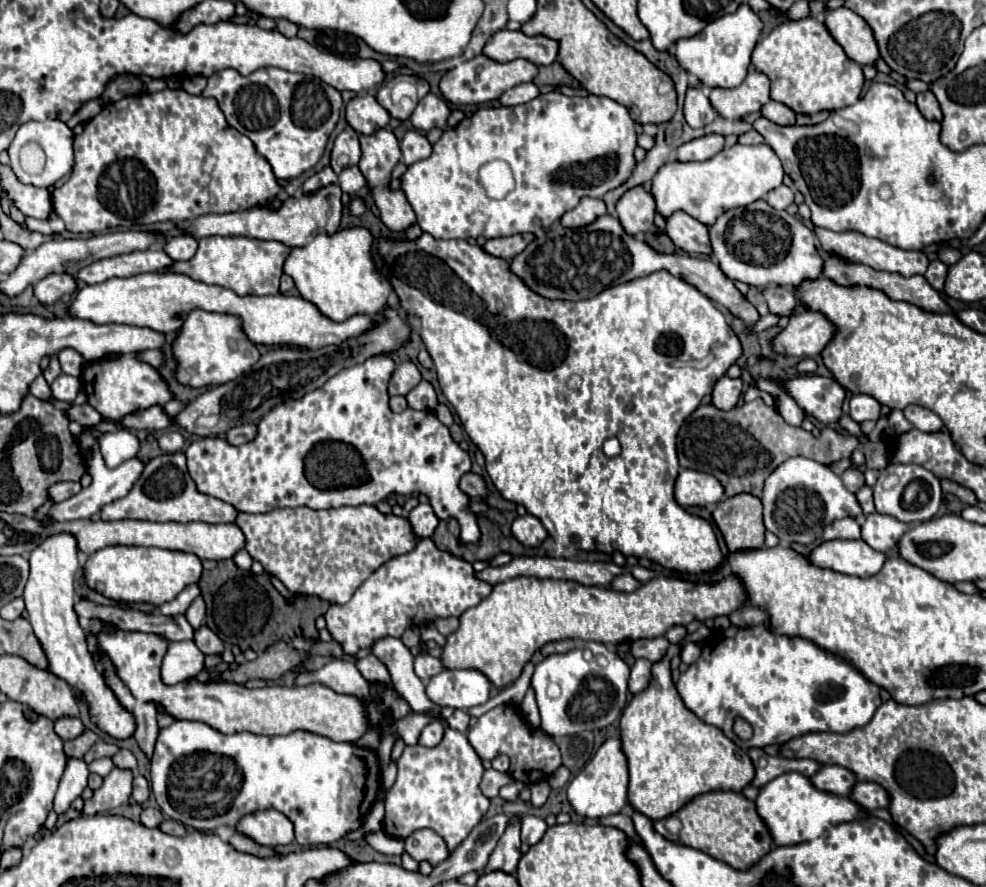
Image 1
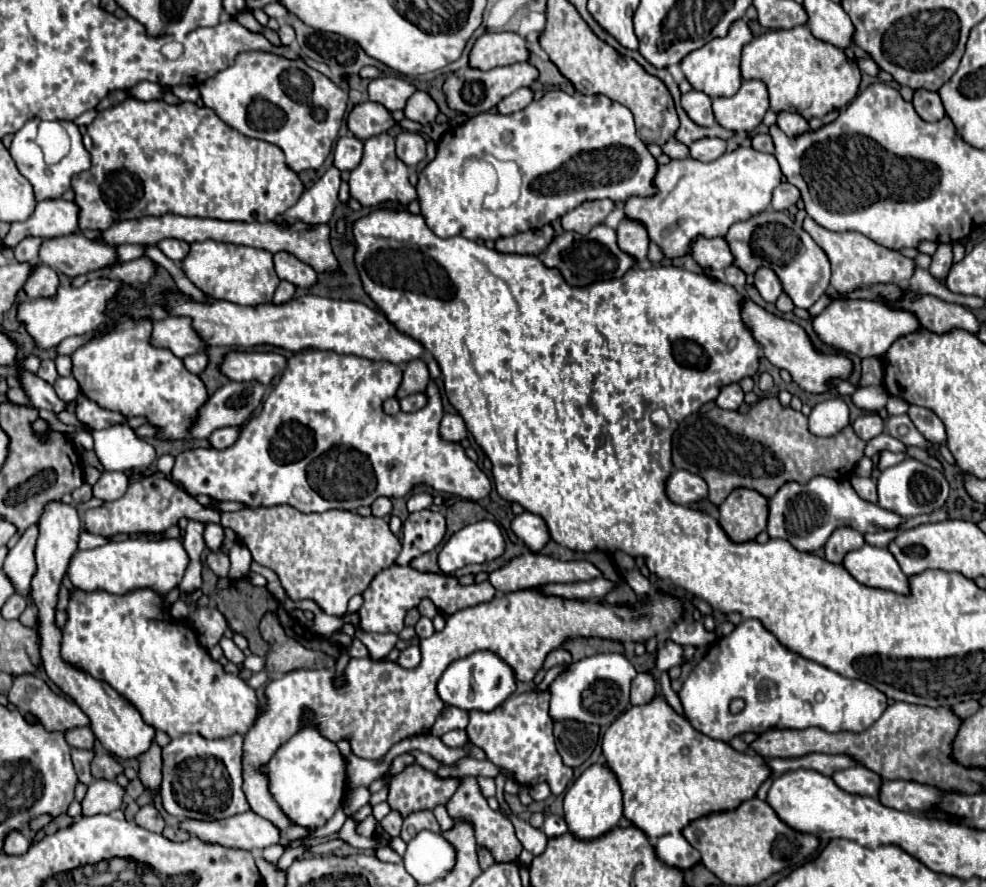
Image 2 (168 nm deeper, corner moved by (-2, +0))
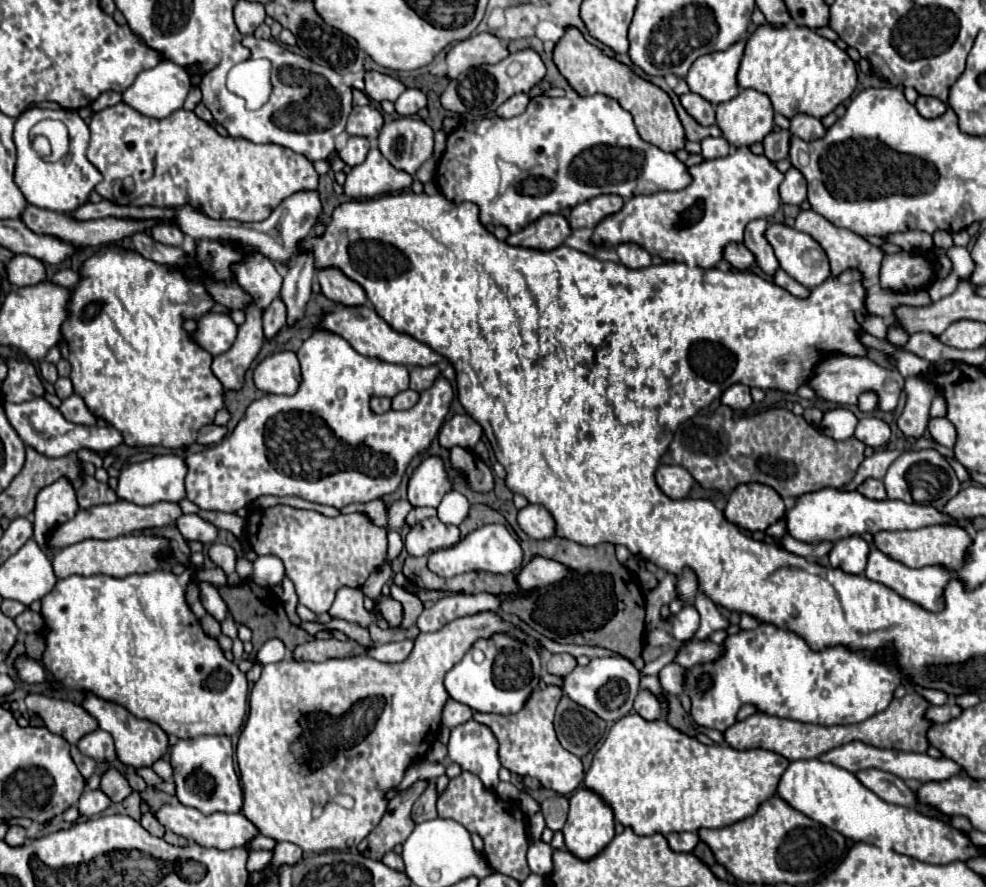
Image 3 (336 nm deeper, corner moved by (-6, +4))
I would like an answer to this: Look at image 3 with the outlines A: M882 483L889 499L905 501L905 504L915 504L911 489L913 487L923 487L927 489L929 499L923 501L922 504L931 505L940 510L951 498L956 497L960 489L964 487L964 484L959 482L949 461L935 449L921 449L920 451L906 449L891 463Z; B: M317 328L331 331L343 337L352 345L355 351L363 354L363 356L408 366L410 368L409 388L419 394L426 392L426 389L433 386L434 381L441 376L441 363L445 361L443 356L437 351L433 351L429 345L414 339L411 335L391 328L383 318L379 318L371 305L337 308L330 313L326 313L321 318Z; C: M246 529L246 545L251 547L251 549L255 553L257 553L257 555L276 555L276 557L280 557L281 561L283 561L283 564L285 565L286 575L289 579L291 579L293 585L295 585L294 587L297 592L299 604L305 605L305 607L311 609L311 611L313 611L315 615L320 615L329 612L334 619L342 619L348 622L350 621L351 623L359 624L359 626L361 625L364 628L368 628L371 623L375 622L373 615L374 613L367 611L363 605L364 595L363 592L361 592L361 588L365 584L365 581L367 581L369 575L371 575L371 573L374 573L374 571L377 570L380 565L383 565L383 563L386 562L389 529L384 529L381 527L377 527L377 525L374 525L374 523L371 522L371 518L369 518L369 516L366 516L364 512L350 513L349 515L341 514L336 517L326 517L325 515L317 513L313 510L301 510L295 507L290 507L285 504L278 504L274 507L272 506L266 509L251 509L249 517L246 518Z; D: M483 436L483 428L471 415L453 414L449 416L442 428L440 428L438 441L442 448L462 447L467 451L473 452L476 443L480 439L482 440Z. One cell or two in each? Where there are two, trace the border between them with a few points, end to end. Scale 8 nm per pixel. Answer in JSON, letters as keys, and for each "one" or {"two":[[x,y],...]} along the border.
{"A":"one","B":{"two":[[440,365],[436,363],[411,365],[409,367]]},"C":{"two":[[360,588],[342,586],[333,597],[328,611]]},"D":"one"}

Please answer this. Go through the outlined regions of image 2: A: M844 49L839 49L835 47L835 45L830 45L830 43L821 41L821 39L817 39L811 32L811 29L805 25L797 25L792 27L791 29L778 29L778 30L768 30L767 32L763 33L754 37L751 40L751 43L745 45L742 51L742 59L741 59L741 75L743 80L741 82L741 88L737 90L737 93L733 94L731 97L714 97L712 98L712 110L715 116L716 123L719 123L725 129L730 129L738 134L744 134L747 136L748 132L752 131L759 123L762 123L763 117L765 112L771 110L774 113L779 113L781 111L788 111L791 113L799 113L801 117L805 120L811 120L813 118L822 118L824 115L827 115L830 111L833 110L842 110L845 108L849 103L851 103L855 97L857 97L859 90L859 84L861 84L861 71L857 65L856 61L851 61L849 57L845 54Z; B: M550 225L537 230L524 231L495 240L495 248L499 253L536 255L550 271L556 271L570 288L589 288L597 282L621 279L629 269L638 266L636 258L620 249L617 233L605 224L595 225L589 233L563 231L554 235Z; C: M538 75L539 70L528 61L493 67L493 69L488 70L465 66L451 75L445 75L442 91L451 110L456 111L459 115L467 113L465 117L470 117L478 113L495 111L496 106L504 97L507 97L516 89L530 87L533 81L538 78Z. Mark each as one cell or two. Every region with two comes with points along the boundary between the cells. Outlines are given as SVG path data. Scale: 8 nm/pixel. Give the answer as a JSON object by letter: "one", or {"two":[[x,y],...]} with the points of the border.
{"A":{"two":[[743,80],[757,78],[766,86],[770,109]]},"B":{"two":[[554,235],[545,248],[536,256]]},"C":"one"}

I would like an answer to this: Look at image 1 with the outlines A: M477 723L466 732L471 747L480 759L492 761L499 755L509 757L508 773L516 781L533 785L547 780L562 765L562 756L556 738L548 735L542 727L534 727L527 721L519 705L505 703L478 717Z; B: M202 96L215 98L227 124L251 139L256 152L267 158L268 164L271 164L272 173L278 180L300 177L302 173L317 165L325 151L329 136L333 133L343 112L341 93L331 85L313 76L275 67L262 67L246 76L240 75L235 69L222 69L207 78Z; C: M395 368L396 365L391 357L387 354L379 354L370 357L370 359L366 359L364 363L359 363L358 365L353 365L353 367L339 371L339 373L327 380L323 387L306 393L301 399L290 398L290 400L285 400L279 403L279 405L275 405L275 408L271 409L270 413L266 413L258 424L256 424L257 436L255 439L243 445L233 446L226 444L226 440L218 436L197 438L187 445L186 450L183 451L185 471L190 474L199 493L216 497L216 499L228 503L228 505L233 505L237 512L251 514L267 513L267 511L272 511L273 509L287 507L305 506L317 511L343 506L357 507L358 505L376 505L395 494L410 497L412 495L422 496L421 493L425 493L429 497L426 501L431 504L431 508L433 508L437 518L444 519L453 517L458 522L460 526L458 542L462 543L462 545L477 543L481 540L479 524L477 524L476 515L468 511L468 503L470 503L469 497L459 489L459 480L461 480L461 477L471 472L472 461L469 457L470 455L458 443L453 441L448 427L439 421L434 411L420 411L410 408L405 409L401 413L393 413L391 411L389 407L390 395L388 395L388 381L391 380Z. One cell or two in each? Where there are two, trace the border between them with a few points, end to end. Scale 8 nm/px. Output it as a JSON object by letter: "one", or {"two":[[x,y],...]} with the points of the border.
{"A":"one","B":"one","C":"one"}

